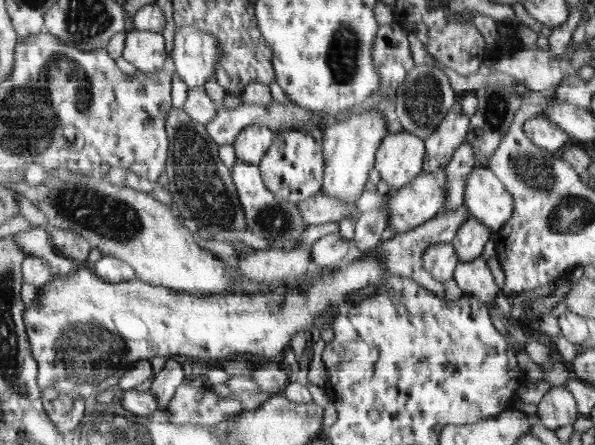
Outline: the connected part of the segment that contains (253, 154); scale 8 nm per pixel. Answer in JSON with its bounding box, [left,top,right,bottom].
[235,121,277,166]

